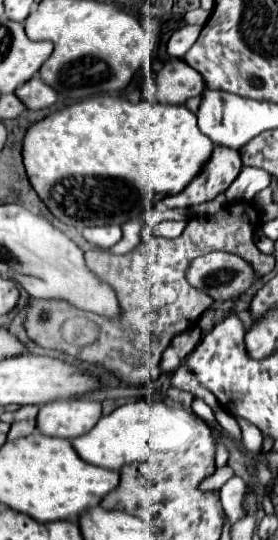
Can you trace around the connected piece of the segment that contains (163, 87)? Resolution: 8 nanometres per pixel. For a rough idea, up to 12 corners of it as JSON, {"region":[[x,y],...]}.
{"region":[[183,59],[157,73],[159,103],[181,105],[205,91],[203,77]]}

